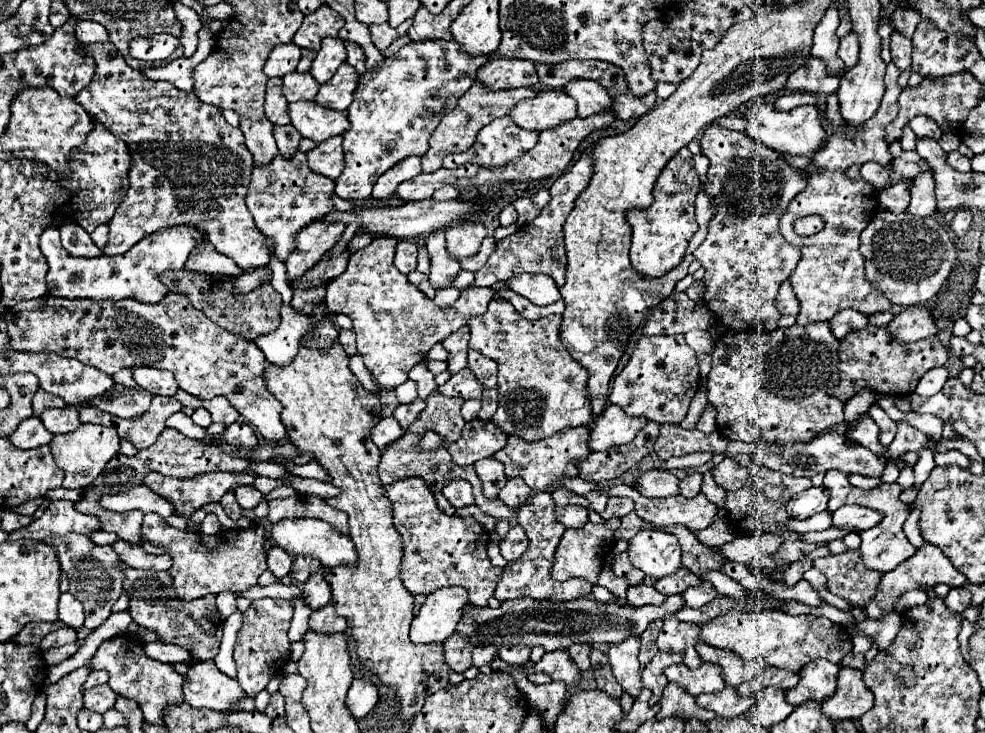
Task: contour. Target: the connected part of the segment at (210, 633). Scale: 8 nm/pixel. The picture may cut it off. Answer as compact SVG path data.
M127 565L123 567L123 571L125 571L123 589L131 599L129 611L137 625L155 631L157 641L161 643L175 643L187 647L187 651L191 651L191 655L195 655L201 661L213 659L217 655L219 641L223 635L223 623L215 607L215 595L207 595L189 603L179 601L177 605L171 605L163 611L163 599L153 599L153 573L145 573L141 569L133 569Z

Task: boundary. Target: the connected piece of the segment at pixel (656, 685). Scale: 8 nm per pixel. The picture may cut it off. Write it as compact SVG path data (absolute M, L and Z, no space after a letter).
M657 653L653 659L651 659L651 663L647 665L647 667L643 667L643 671L641 671L641 683L643 683L643 687L647 687L647 689L651 689L651 705L657 705L659 703L659 699L661 699L661 691L663 691L663 687L667 685L667 679L665 679L665 675L663 675L663 671L665 671L665 667L669 667L669 665L679 665L683 661L683 655L679 655L679 653Z

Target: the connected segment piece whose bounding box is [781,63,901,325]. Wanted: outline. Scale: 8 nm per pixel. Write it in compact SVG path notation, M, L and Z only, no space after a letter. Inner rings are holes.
M887 63L883 101L875 117L871 117L863 125L863 129L845 127L839 115L839 101L835 99L835 93L827 97L825 117L833 123L835 135L831 135L827 143L811 159L817 167L821 167L821 173L807 175L809 179L807 187L789 203L787 213L781 217L781 235L801 251L801 259L789 277L791 287L801 305L797 315L799 325L829 321L837 311L843 309L855 309L863 315L891 311L891 303L887 303L887 299L883 299L883 295L879 295L879 291L875 291L875 287L871 287L871 283L865 281L863 275L865 259L859 253L859 235L869 225L871 213L875 213L875 203L879 203L877 193L871 183L863 179L849 181L845 179L843 173L849 165L863 165L867 161L877 161L881 165L891 163L893 157L887 151L887 143L883 135L885 135L885 127L897 115L897 97L901 93L901 87L897 85L897 77L899 77L899 69L895 67L895 63ZM807 215L819 215L825 221L825 227L817 235L799 237L793 231L793 221Z

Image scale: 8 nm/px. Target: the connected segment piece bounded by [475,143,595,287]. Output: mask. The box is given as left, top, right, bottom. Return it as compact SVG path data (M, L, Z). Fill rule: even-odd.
M595 143L589 149L585 149L581 159L551 185L551 189L549 189L551 201L539 213L539 217L535 217L531 223L523 225L517 235L509 235L509 237L497 241L495 253L489 257L485 267L475 273L475 285L477 287L491 287L497 281L507 281L519 273L549 275L559 287L565 283L567 257L565 257L565 243L563 243L563 223L565 223L567 215L571 213L571 209L575 207L577 197L583 193L583 189L589 185L589 181L593 177L593 167L591 167L593 149L595 149Z

